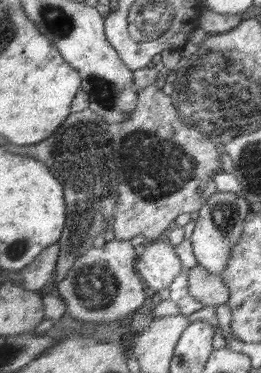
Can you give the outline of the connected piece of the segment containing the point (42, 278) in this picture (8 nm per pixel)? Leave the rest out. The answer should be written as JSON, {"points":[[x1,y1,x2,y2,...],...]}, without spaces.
{"points":[[61,242,43,250,43,253,30,265,21,271,25,287,31,290,49,289,52,277,58,268,61,255]]}

